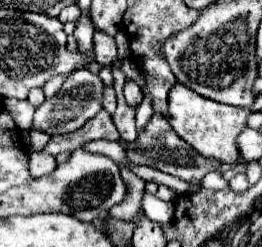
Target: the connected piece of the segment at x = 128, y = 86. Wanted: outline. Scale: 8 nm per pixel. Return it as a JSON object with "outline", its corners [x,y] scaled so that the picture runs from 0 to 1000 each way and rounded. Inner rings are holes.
{"outline":[[[485,324],[485,332],[477,332],[477,405],[485,405],[492,429],[531,421],[531,413],[546,405],[546,381],[538,381],[523,332],[508,332],[508,324]]]}

